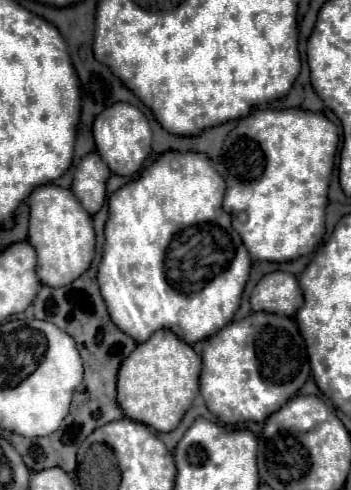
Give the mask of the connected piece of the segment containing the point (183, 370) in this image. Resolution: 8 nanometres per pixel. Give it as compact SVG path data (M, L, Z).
M159 330L151 340L139 344L123 362L117 380L119 406L127 418L147 424L157 432L171 432L191 408L199 390L201 358L195 350L179 340L171 330Z

